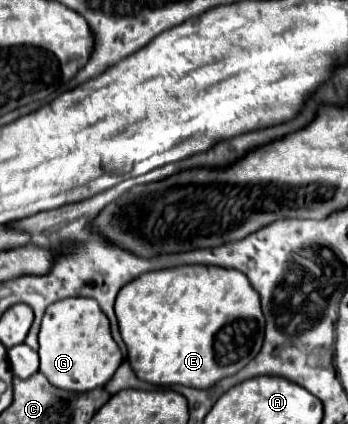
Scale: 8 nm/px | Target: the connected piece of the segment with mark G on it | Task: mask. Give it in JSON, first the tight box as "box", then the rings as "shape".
{"box":[39,297,123,393],"shape":[[[89,297],[61,299],[47,307],[39,331],[39,357],[39,371],[53,385],[79,393],[103,387],[123,361],[121,351],[111,337],[109,319],[99,309],[97,301]]]}

